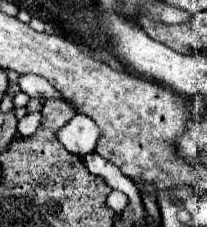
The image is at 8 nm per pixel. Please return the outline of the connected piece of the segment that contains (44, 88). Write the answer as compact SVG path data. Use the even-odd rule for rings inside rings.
M21 75L19 87L29 97L43 97L43 99L63 99L63 95L43 77L39 75Z

